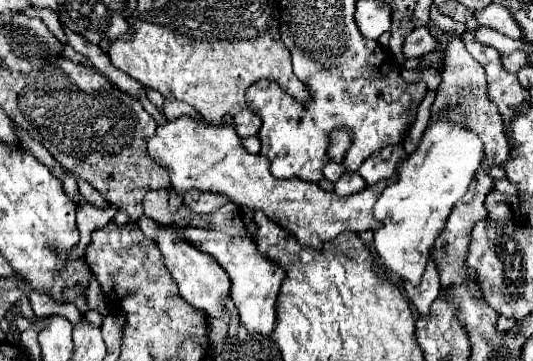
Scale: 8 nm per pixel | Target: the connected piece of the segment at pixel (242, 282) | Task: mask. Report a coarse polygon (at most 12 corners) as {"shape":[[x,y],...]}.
{"shape":[[174,227],[214,255],[250,331],[272,333],[286,271],[252,237]]}

